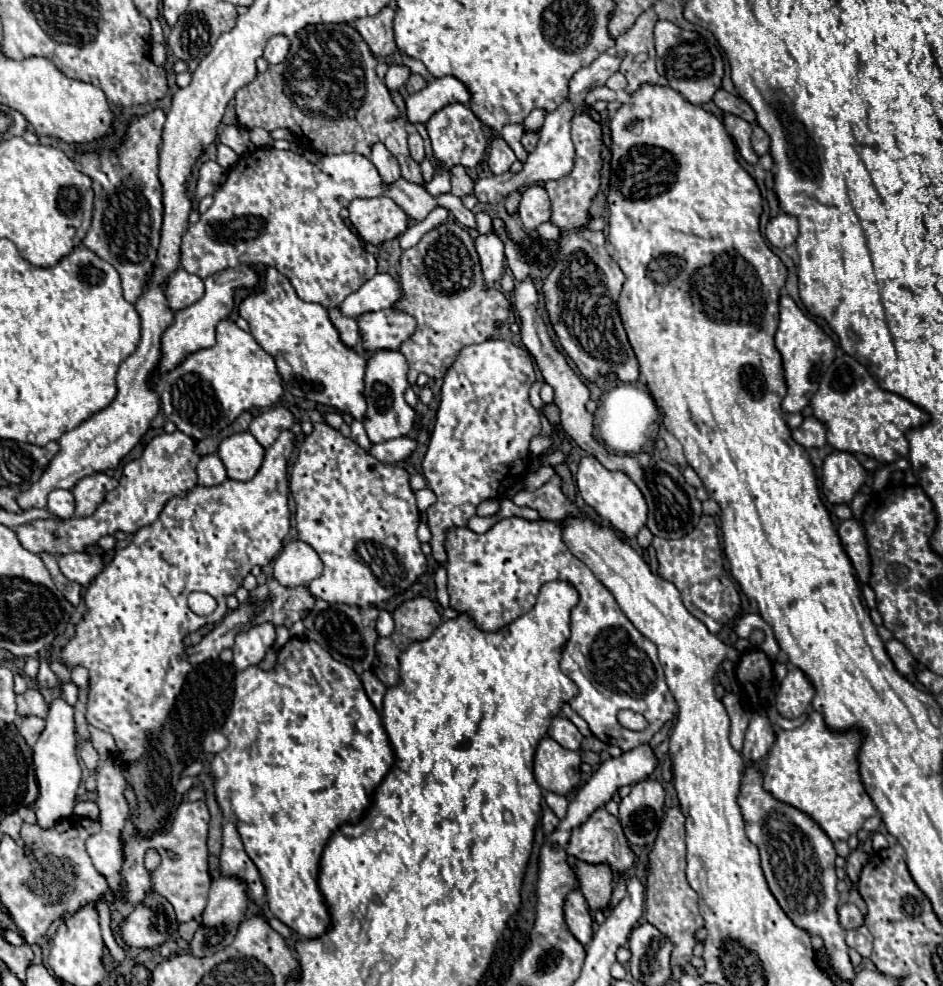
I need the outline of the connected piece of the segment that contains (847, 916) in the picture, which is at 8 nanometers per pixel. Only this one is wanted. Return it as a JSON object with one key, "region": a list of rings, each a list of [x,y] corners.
{"region":[[[845,902],[845,904],[839,908],[839,922],[841,922],[841,926],[843,926],[845,930],[849,930],[849,928],[861,926],[861,924],[863,924],[863,916],[861,916],[861,912],[859,912],[859,908],[857,908],[855,904]]]}

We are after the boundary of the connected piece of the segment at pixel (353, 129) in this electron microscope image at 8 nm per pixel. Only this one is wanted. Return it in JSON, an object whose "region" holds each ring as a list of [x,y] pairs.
{"region":[[[349,24],[329,26],[305,26],[291,40],[291,50],[285,62],[269,66],[267,72],[259,72],[257,78],[235,94],[235,114],[241,128],[263,128],[271,132],[277,128],[288,128],[298,137],[307,137],[313,150],[321,154],[371,154],[371,146],[383,142],[385,148],[399,160],[401,176],[413,184],[425,186],[421,166],[411,158],[407,148],[407,126],[403,122],[389,122],[399,108],[393,104],[391,94],[383,80],[375,74],[377,58],[371,54],[367,42]]]}

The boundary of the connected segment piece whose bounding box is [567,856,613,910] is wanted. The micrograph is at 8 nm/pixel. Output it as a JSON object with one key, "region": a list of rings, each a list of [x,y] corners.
{"region":[[[573,856],[567,858],[573,874],[577,876],[579,890],[583,890],[583,896],[591,910],[603,910],[611,900],[613,890],[613,874],[609,866],[589,866],[587,862],[581,862]]]}

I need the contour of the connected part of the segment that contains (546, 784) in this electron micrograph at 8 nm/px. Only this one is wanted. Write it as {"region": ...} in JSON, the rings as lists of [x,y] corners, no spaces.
{"region":[[[545,736],[535,752],[535,780],[541,788],[559,796],[567,796],[579,784],[579,764],[579,752],[565,750],[563,746],[553,742],[553,738]]]}

